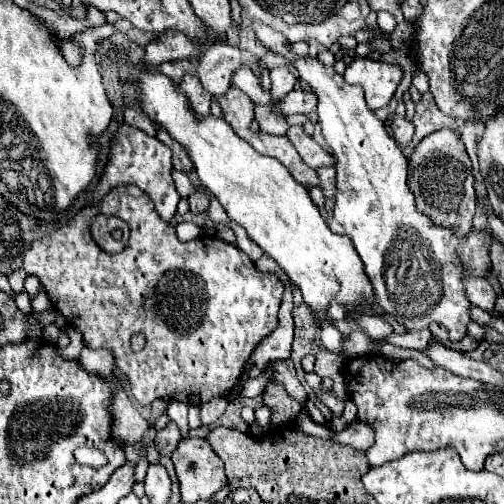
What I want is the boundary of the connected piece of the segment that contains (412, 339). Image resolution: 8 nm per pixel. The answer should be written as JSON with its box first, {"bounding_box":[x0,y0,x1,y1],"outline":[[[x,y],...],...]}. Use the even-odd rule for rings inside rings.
{"bounding_box":[387,329,431,349],"outline":[[[423,329],[423,331],[409,331],[405,335],[389,335],[387,337],[389,343],[393,345],[399,345],[399,347],[405,347],[405,349],[425,349],[425,345],[429,343],[431,339],[431,331],[429,329]]]}

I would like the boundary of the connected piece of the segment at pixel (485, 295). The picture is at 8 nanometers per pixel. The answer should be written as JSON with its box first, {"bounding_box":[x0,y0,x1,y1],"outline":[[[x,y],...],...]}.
{"bounding_box":[463,275,497,311],"outline":[[[465,275],[463,277],[463,289],[465,289],[467,299],[471,301],[471,305],[477,305],[477,307],[481,307],[485,311],[493,311],[497,293],[491,289],[487,279]]]}

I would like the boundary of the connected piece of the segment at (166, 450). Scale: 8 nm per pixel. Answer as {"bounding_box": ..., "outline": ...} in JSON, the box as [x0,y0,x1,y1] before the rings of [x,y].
{"bounding_box":[155,421,181,455],"outline":[[[169,421],[165,425],[165,429],[157,431],[157,435],[155,435],[155,447],[161,455],[171,455],[175,451],[175,447],[179,445],[179,441],[181,441],[181,431],[175,421]]]}

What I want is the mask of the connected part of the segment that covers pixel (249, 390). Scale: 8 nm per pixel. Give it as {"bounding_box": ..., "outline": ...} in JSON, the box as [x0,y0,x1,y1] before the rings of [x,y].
{"bounding_box":[241,369,273,397],"outline":[[[267,369],[267,373],[261,373],[253,381],[247,381],[247,385],[241,391],[241,397],[257,397],[257,395],[261,395],[265,391],[267,383],[271,381],[271,377],[273,377],[273,373]]]}

